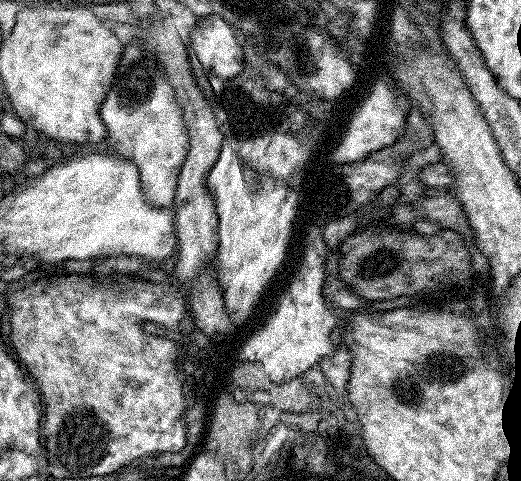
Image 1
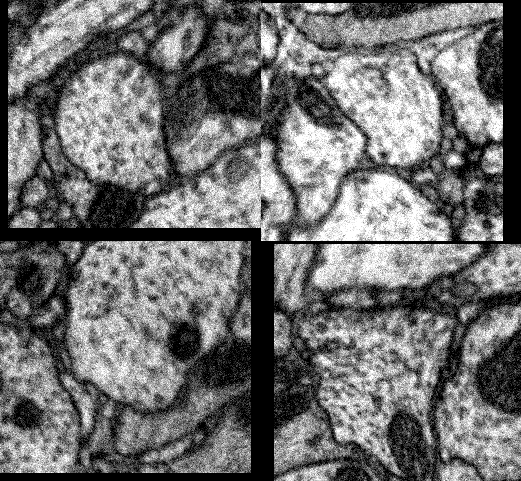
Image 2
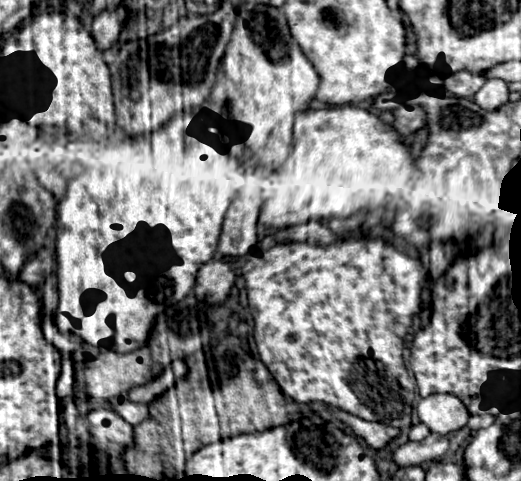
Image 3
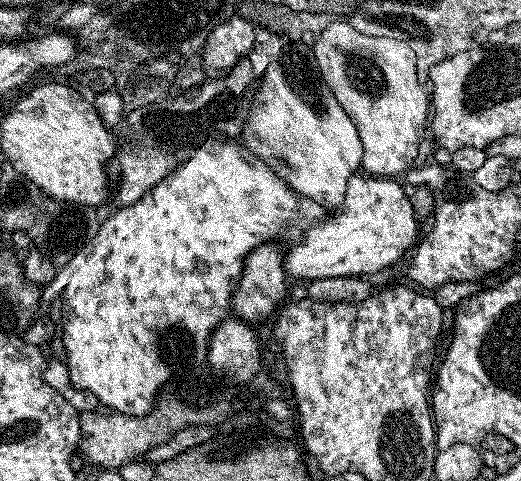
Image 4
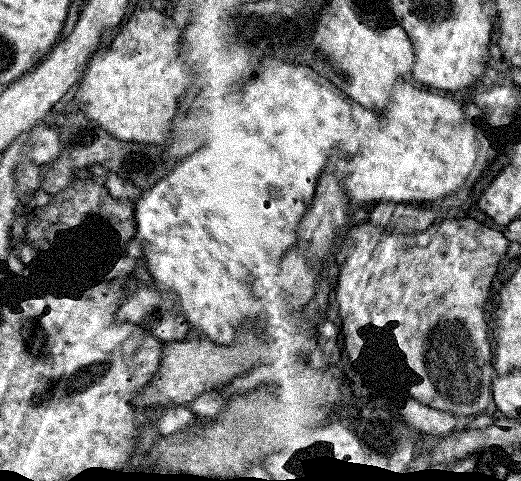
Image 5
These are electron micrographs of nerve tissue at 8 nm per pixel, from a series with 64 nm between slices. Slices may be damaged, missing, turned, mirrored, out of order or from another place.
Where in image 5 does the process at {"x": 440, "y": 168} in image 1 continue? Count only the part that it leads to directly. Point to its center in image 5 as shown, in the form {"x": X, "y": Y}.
{"x": 42, "y": 147}

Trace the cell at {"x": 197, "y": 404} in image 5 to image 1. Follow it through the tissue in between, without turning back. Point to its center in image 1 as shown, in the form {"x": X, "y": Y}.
{"x": 266, "y": 419}

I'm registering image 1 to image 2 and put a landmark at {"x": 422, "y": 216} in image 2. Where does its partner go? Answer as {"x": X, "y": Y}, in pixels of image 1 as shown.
{"x": 47, "y": 193}

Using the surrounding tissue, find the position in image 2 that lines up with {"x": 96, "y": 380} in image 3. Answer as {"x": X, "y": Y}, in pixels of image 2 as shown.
{"x": 115, "y": 437}

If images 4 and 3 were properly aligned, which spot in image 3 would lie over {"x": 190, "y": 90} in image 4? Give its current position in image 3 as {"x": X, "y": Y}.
{"x": 174, "y": 24}

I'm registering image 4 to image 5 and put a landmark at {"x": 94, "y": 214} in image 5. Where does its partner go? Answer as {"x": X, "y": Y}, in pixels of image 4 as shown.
{"x": 2, "y": 301}

